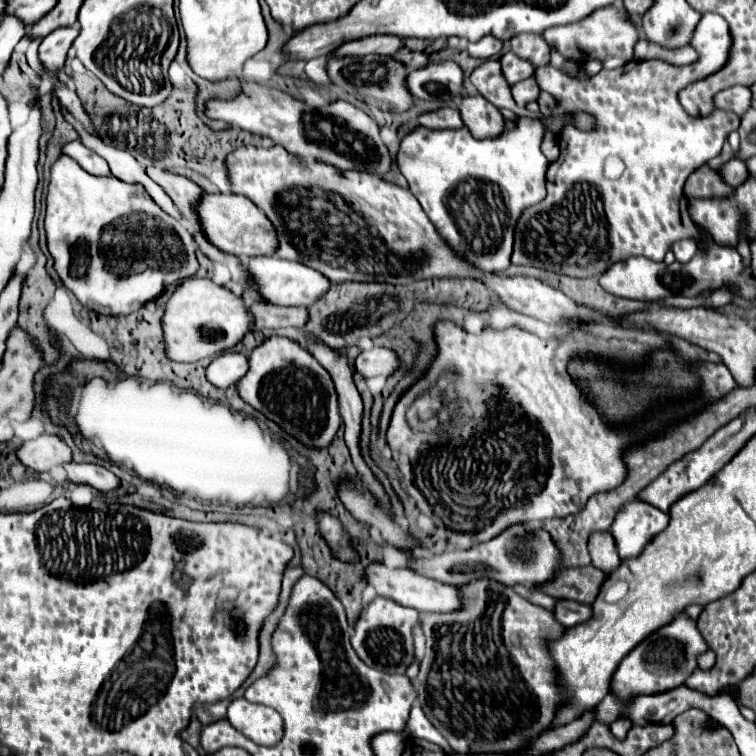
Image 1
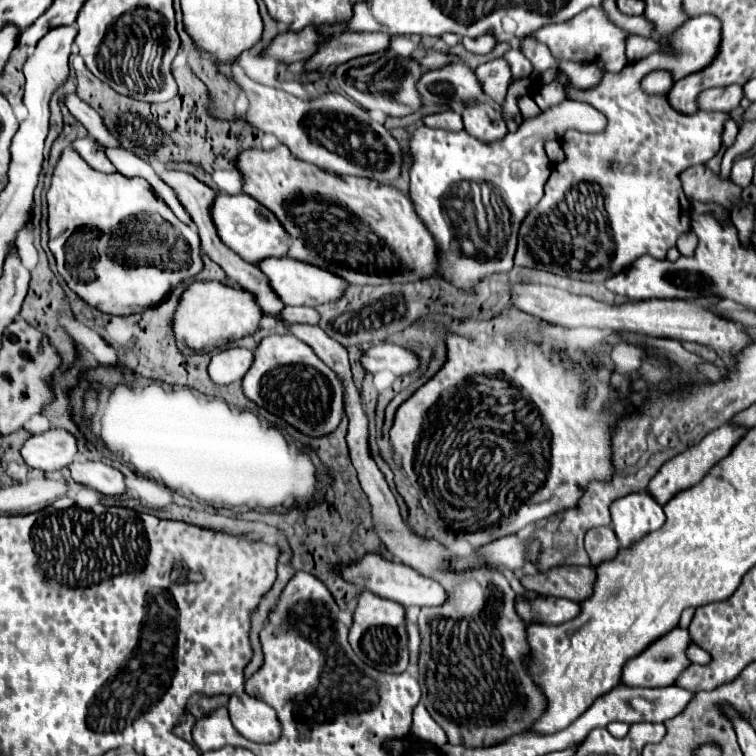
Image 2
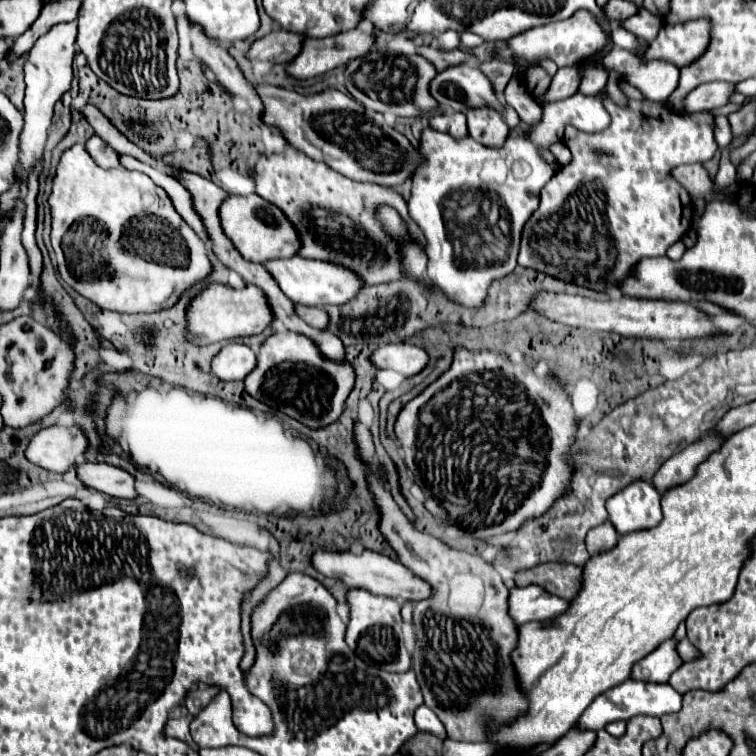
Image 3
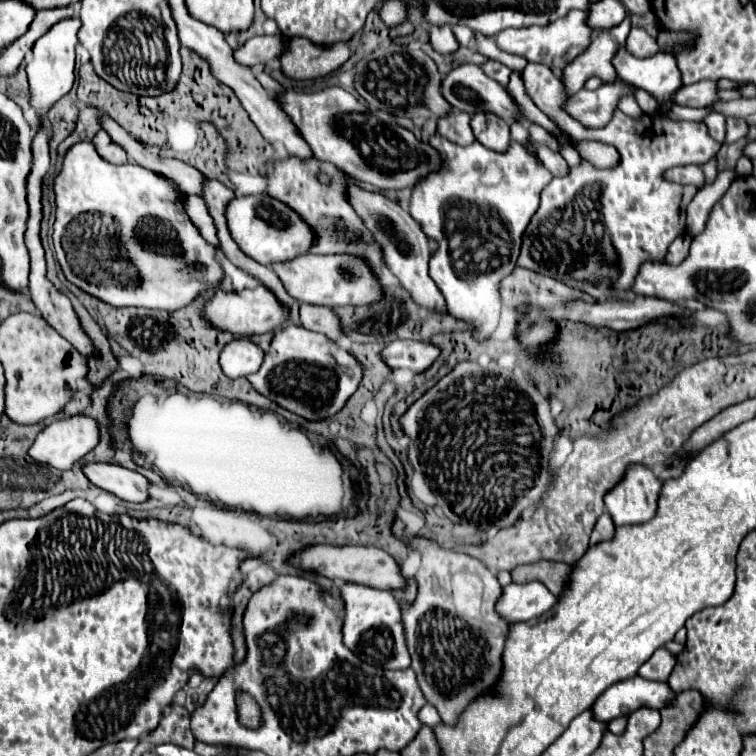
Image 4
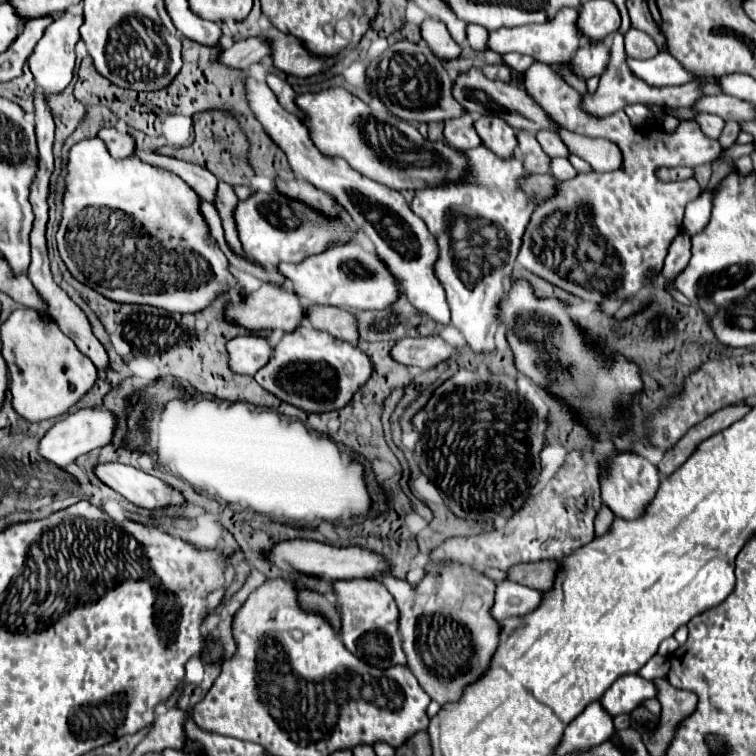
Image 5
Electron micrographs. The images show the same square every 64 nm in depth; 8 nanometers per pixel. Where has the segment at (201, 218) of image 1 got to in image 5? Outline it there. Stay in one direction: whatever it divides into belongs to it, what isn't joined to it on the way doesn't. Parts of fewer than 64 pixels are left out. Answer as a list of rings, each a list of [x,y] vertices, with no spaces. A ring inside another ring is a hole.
[[[258,192],[246,200],[240,200],[234,210],[234,220],[244,252],[262,266],[300,262],[316,252],[328,250],[334,242],[350,242],[356,236],[356,228],[342,222],[330,222],[318,212],[312,212],[308,206],[280,196],[278,192]]]

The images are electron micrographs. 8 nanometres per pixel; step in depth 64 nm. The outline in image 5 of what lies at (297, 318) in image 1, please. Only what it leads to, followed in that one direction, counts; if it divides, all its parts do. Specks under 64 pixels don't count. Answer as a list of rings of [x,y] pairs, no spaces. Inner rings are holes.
[[[308,304],[304,310],[304,320],[310,322],[312,328],[328,332],[330,336],[358,344],[356,336],[356,322],[354,316],[348,310],[342,308],[332,308],[332,306],[318,306],[318,304]]]

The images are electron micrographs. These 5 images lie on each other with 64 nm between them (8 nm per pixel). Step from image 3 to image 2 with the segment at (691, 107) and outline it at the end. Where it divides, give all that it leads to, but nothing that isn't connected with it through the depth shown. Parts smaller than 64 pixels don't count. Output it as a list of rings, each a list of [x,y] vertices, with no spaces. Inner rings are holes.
[[[740,84],[724,86],[724,88],[710,88],[708,92],[700,94],[700,108],[702,110],[722,110],[732,112],[740,108],[740,102],[744,98],[744,88]]]

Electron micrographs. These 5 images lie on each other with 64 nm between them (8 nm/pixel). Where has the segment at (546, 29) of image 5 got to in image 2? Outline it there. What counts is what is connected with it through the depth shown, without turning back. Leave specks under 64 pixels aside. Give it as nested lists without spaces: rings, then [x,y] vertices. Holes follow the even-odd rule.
[[[588,8],[580,12],[580,16],[574,16],[572,20],[564,24],[548,24],[548,28],[540,28],[540,32],[532,34],[538,42],[544,42],[552,56],[558,60],[572,60],[572,62],[604,62],[604,70],[608,72],[620,72],[626,58],[626,40],[628,32],[618,28],[602,8]]]

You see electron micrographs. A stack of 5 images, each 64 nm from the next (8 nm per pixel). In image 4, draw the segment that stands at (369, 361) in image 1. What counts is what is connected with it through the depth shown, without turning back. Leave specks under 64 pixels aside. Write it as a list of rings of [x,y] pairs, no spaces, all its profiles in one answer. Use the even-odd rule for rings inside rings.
[[[394,340],[394,342],[386,344],[386,348],[380,352],[380,358],[392,370],[406,368],[412,372],[424,372],[438,358],[438,354],[440,354],[440,350],[426,342]],[[418,346],[424,346],[424,348],[418,350]]]

